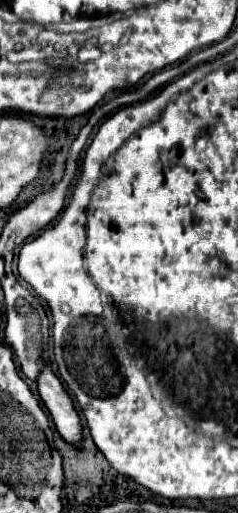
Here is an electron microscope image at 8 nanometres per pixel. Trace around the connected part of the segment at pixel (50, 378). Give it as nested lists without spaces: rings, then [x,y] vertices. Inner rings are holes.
[[[47,365],[39,373],[37,387],[39,387],[41,401],[49,409],[59,435],[67,443],[79,445],[81,443],[81,421],[79,421],[79,415],[77,415],[77,411],[75,411],[75,407],[71,403],[71,397],[63,389],[61,381],[51,371],[51,365]]]

